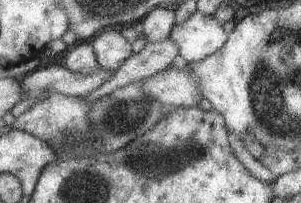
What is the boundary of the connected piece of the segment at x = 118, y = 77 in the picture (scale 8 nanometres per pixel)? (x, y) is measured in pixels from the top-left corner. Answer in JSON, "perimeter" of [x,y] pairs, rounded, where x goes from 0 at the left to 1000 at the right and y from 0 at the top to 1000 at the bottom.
{"perimeter":[[[558,192],[545,207],[488,212],[485,232],[458,266],[439,266],[395,345],[379,350],[365,394],[309,453],[276,468],[286,502],[309,512],[346,473],[365,473],[392,433],[425,424],[439,404],[505,374],[518,355],[551,345],[575,325],[575,296],[595,266],[591,217]]]}

